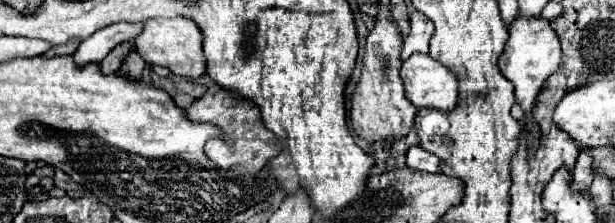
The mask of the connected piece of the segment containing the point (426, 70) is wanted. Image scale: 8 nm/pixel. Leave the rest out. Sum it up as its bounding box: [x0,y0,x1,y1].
[400,54,458,110]

